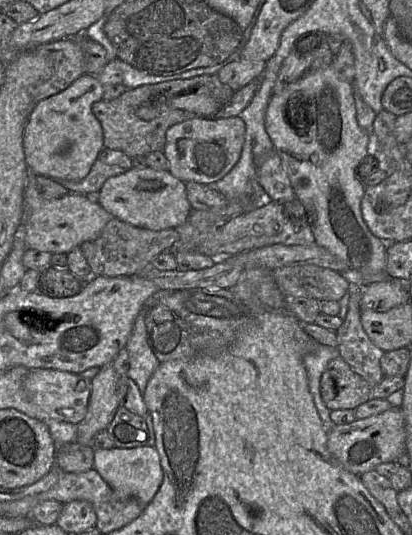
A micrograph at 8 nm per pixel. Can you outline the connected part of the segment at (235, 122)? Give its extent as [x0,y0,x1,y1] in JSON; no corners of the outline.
[163,116,246,184]

